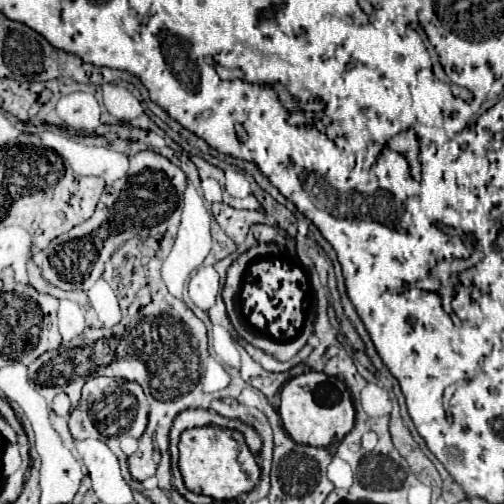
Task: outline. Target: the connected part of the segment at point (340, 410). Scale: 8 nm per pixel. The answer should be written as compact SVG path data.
M306 371L290 379L282 389L282 401L278 413L282 417L284 429L296 443L312 447L328 447L334 441L342 441L344 435L354 427L354 405L346 383L338 377L328 377L326 373Z

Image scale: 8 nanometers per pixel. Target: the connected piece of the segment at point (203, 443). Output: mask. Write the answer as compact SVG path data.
M214 425L186 429L178 443L180 449L180 473L186 487L194 493L208 495L216 501L236 499L244 493L250 493L260 481L260 467L256 457L250 453L244 437L240 431L222 429Z

